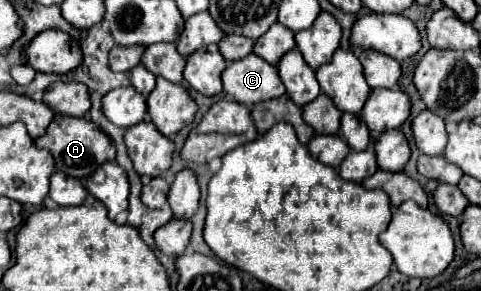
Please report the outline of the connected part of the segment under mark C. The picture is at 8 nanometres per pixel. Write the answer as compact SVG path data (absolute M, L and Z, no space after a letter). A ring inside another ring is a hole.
M251 53L243 59L229 63L223 71L223 91L247 107L281 97L285 85L279 79L277 67L269 65L259 55Z

